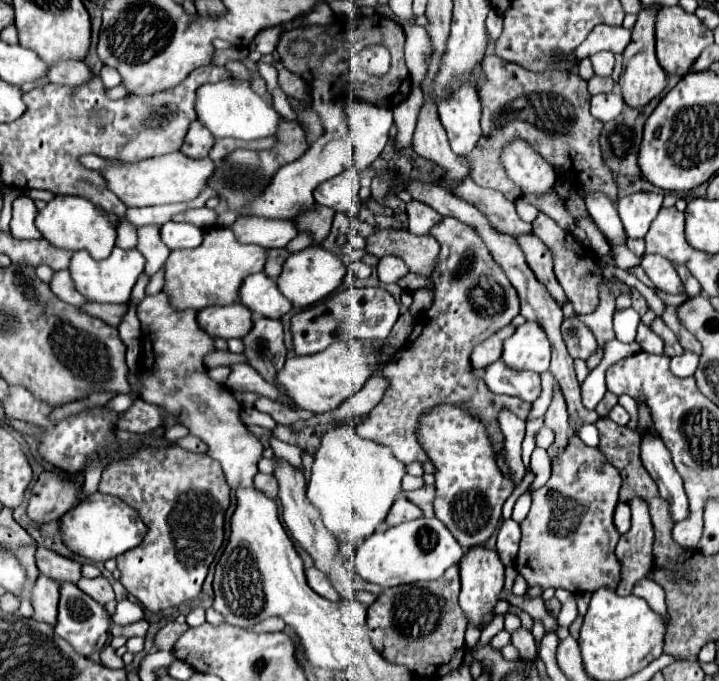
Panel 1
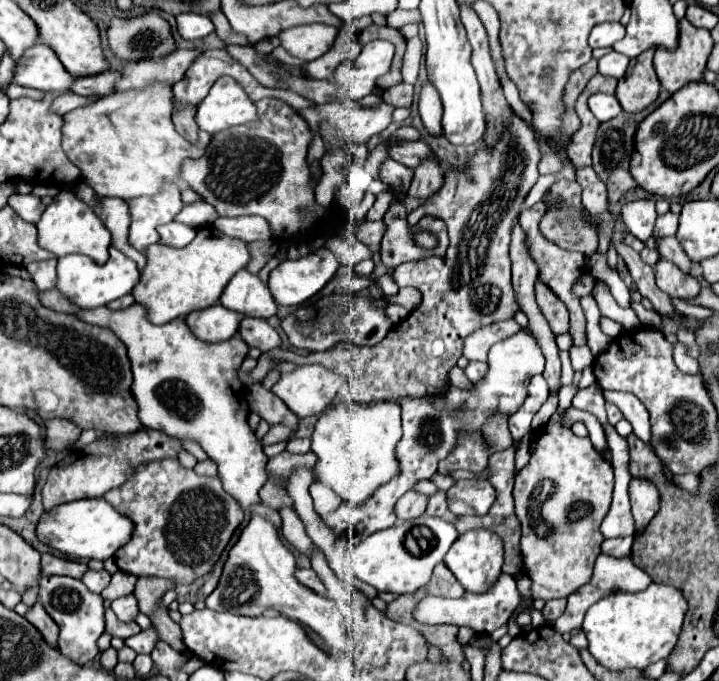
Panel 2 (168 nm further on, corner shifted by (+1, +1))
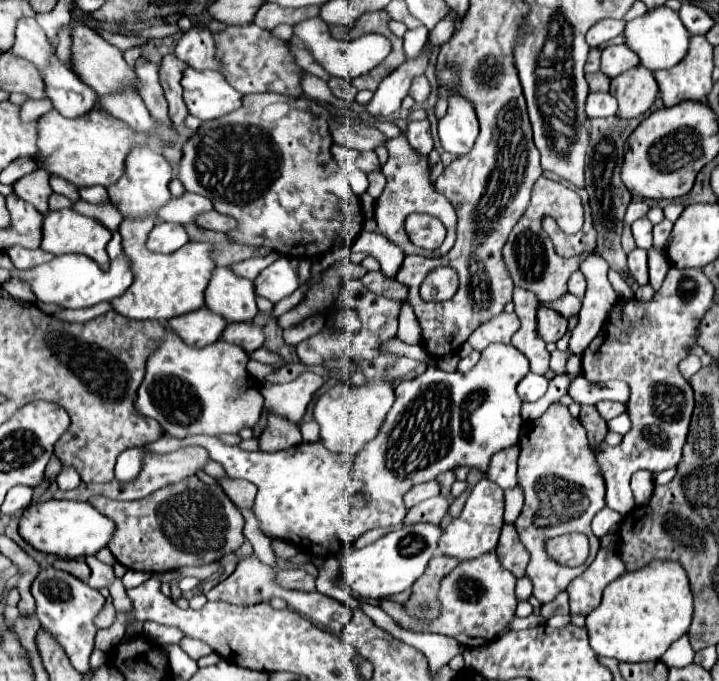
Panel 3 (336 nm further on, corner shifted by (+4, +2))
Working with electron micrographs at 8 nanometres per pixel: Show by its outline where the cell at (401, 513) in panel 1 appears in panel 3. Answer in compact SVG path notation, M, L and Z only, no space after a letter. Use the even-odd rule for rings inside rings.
M427 481L427 483L421 483L421 485L411 487L411 489L405 493L403 501L405 501L405 507L411 509L411 507L415 507L417 503L421 503L421 501L425 501L425 499L429 499L429 497L435 497L435 495L439 495L439 485L437 485L435 481Z

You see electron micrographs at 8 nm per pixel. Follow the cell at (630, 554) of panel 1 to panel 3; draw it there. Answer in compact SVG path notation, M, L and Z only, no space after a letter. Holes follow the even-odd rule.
M635 471L631 477L631 489L635 495L637 507L649 505L653 497L653 473L651 471Z

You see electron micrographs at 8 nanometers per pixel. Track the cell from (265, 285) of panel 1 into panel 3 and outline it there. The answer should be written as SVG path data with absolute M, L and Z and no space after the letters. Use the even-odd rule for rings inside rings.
M217 267L205 291L205 305L227 321L251 321L259 309L253 281L239 277L229 267Z

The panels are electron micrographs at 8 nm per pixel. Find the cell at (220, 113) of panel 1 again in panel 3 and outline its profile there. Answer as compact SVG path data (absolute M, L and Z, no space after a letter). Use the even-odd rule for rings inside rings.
M185 69L183 97L189 113L201 121L221 119L241 107L241 93L233 89L221 73Z

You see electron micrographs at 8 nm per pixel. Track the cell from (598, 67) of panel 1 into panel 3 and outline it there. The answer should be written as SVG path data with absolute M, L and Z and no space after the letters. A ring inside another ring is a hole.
M609 45L601 53L601 71L607 77L617 77L635 65L639 65L637 55L625 45Z

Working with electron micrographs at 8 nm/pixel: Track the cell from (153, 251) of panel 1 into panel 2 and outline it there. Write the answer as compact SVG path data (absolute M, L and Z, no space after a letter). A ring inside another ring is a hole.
M168 182L160 194L130 198L126 200L130 208L130 242L136 250L144 252L146 246L158 242L156 226L172 222L174 216L182 210L180 188L174 182Z

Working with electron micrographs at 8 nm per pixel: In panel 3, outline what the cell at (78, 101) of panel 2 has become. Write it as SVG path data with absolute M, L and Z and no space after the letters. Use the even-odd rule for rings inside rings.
M29 99L21 105L21 119L23 121L37 119L37 117L45 115L51 109L53 109L53 103L49 99Z

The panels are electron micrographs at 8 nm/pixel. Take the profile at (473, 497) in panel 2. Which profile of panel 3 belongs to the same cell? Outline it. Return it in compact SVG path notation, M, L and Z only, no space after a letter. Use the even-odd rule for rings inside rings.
M481 479L467 497L463 513L455 521L451 521L443 532L439 540L439 553L455 557L459 563L477 559L497 547L501 527L503 527L503 489L487 479Z

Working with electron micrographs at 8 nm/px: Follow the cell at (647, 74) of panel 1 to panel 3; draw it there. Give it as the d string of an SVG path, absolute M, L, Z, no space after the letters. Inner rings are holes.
M637 65L611 79L611 93L619 103L619 117L633 119L649 111L657 97L657 83L649 69Z

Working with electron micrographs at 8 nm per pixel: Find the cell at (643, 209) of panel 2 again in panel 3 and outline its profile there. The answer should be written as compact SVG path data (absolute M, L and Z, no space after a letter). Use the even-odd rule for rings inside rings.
M641 217L631 225L631 231L633 231L637 247L641 247L641 249L651 249L653 247L651 229L653 229L653 225L651 225L651 221L647 217Z

